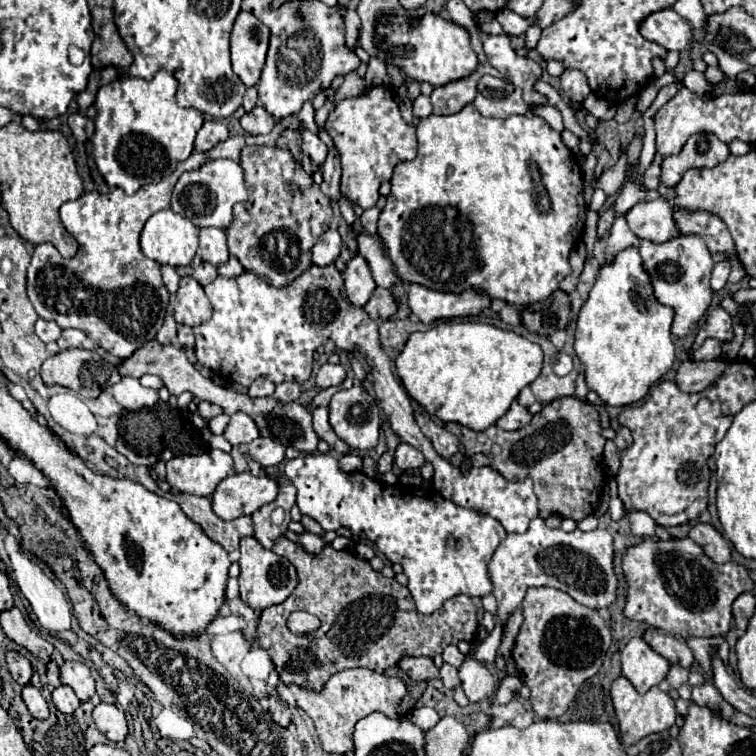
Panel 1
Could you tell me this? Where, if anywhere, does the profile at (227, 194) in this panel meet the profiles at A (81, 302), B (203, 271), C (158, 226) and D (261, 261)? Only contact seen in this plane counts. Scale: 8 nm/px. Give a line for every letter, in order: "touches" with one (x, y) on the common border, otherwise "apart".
A: touches (179, 178)
B: apart
C: touches (184, 217)
D: touches (246, 191)

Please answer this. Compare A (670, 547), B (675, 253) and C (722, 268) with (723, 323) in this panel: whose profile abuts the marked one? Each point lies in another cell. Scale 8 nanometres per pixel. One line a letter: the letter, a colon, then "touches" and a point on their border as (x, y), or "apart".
A: apart
B: touches (702, 320)
C: apart

